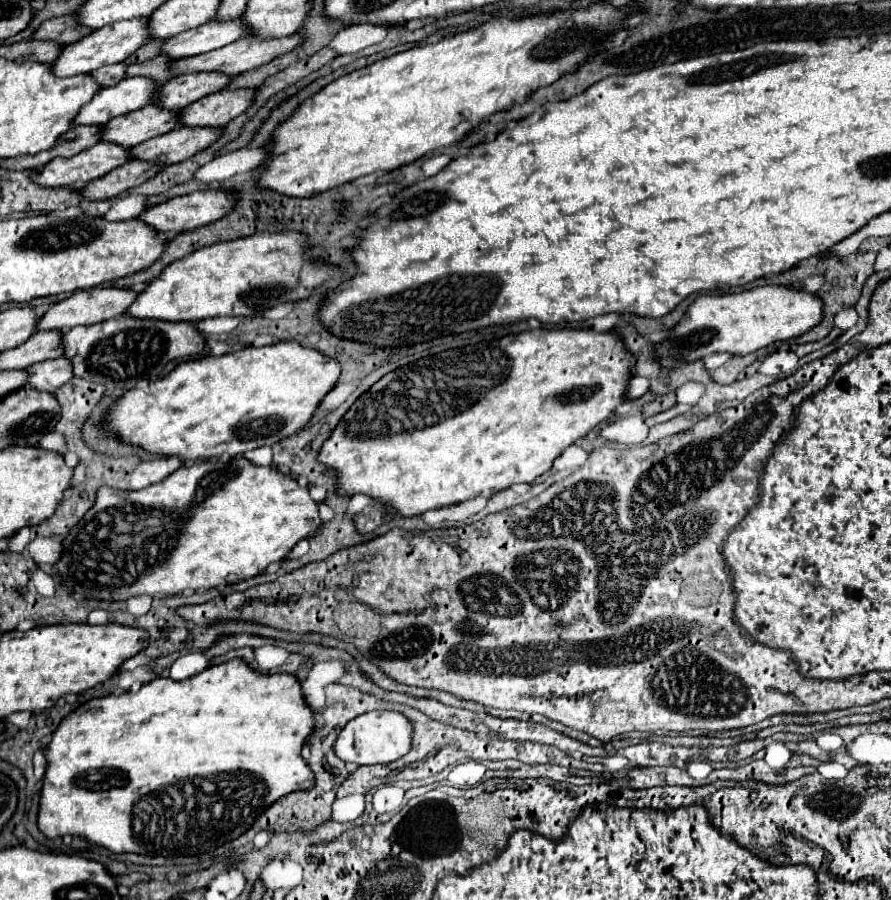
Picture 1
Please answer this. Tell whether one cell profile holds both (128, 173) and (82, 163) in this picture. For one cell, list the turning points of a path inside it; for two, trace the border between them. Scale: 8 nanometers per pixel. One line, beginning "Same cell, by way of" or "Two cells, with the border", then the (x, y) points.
Two cells, with the border (78, 189), (85, 186), (91, 180), (101, 178), (107, 172), (112, 172), (115, 168), (121, 167), (121, 164), (130, 161)

